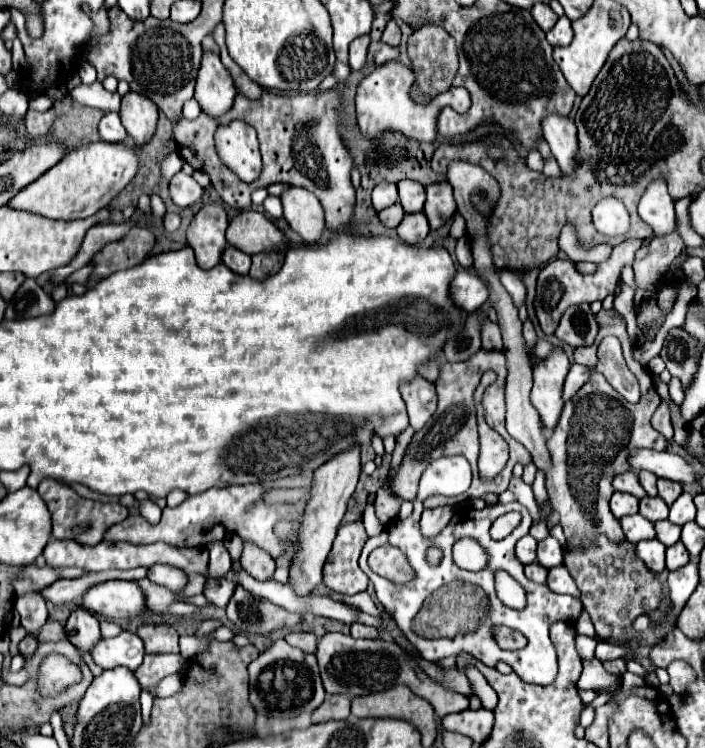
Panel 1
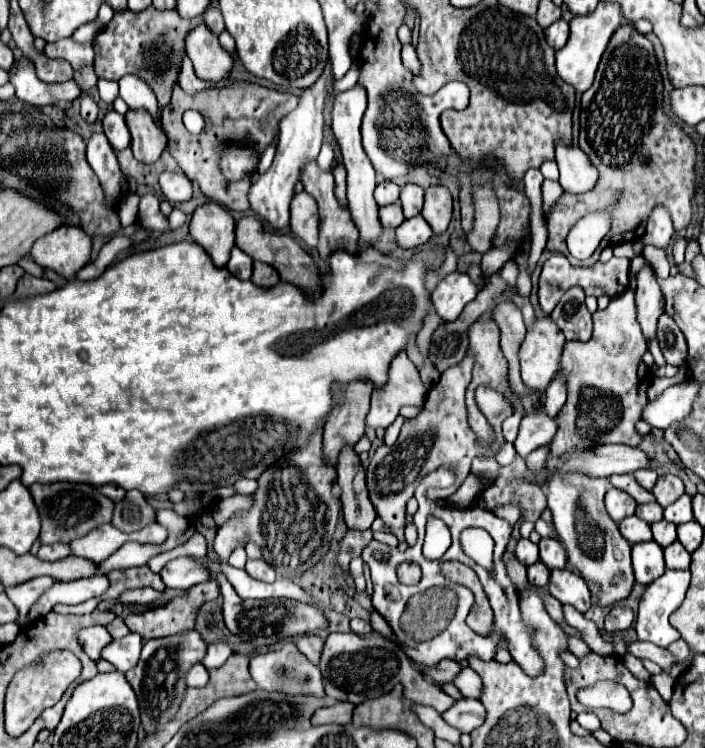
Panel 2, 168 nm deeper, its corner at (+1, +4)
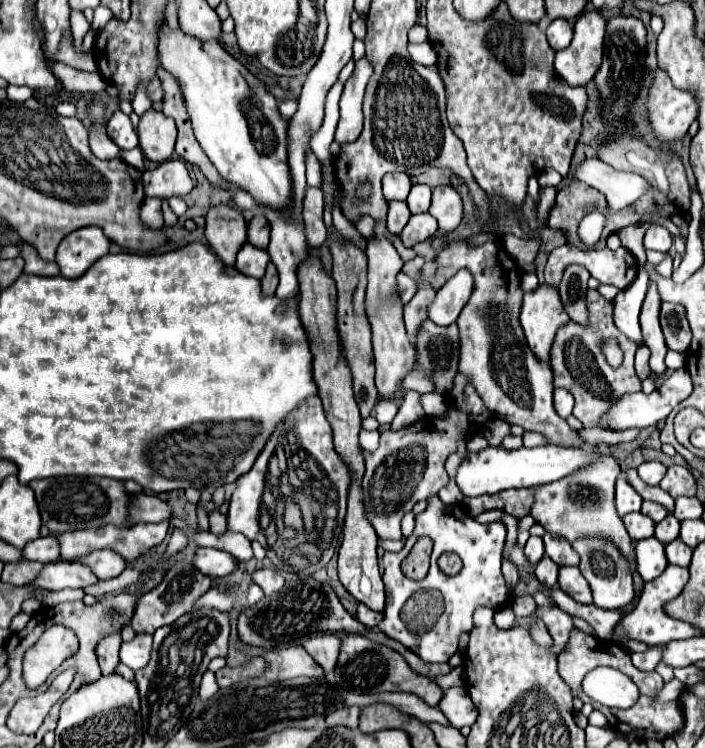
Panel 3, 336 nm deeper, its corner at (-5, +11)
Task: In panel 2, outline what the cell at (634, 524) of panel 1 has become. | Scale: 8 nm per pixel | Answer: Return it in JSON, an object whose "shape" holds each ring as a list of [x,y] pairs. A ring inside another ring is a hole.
{"shape":[[[635,515],[623,519],[623,521],[619,523],[619,531],[621,531],[621,535],[623,535],[631,545],[643,543],[643,541],[649,541],[649,539],[651,539],[651,527],[649,527],[643,519],[639,519],[639,517],[635,517]]]}

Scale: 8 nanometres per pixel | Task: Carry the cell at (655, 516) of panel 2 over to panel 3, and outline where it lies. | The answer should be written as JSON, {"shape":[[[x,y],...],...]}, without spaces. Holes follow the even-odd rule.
{"shape":[[[643,502],[643,506],[641,506],[641,512],[643,514],[647,514],[653,522],[661,522],[669,512],[667,512],[667,508],[663,508],[661,504],[657,504],[657,502]]]}

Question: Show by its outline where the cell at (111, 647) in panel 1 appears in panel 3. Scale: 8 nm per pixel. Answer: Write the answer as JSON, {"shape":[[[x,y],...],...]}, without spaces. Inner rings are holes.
{"shape":[[[137,634],[133,640],[121,644],[121,662],[127,664],[131,670],[139,670],[147,666],[151,652],[151,636]]]}

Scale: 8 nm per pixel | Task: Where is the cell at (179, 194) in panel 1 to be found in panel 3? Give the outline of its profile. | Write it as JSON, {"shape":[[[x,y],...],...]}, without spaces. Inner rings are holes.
{"shape":[[[167,160],[159,164],[159,168],[143,172],[143,186],[147,196],[155,198],[171,198],[171,196],[185,196],[193,190],[193,180],[185,162],[181,160]]]}

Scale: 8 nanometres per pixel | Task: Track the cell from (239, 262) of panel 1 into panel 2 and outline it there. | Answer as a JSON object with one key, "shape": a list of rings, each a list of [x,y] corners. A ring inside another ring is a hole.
{"shape":[[[233,247],[231,251],[231,259],[227,263],[227,269],[231,275],[235,275],[237,279],[241,281],[247,281],[251,279],[251,273],[253,273],[253,259],[249,255],[245,255],[239,247]]]}

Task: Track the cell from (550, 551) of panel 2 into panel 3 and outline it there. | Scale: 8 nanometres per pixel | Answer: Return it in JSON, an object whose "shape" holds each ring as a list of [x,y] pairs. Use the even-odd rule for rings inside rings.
{"shape":[[[545,534],[543,542],[545,542],[545,554],[555,564],[559,564],[559,566],[577,566],[579,564],[579,554],[571,548],[571,544],[565,538]]]}

